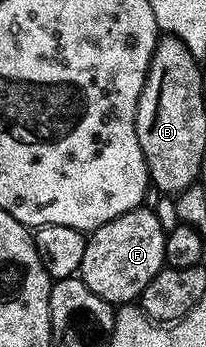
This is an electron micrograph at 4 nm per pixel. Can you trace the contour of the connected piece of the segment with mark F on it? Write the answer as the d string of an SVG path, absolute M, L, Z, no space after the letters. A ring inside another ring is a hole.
M140 206L113 218L113 222L105 222L105 226L96 228L87 236L85 254L81 257L81 266L77 273L80 280L97 294L97 298L107 301L112 306L122 306L138 301L139 295L153 282L153 278L165 266L165 242L167 232L155 212L150 212L147 206Z

